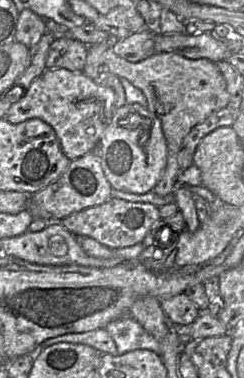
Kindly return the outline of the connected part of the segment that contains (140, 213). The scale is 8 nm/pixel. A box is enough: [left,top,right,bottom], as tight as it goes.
[58,198,160,249]

